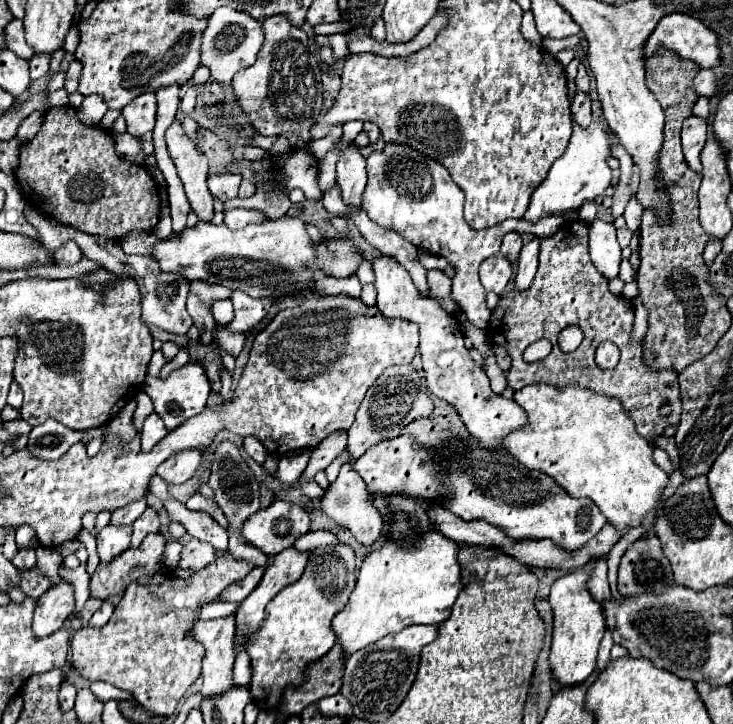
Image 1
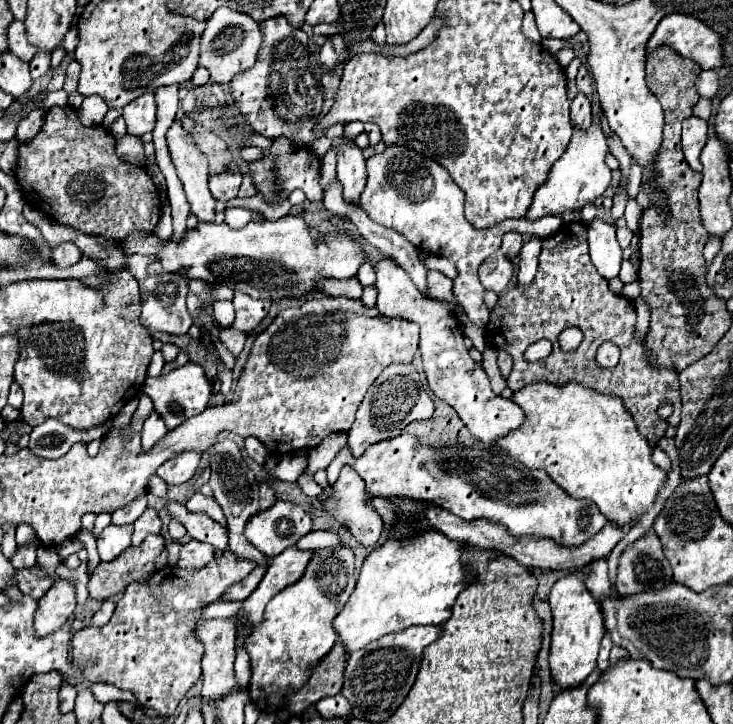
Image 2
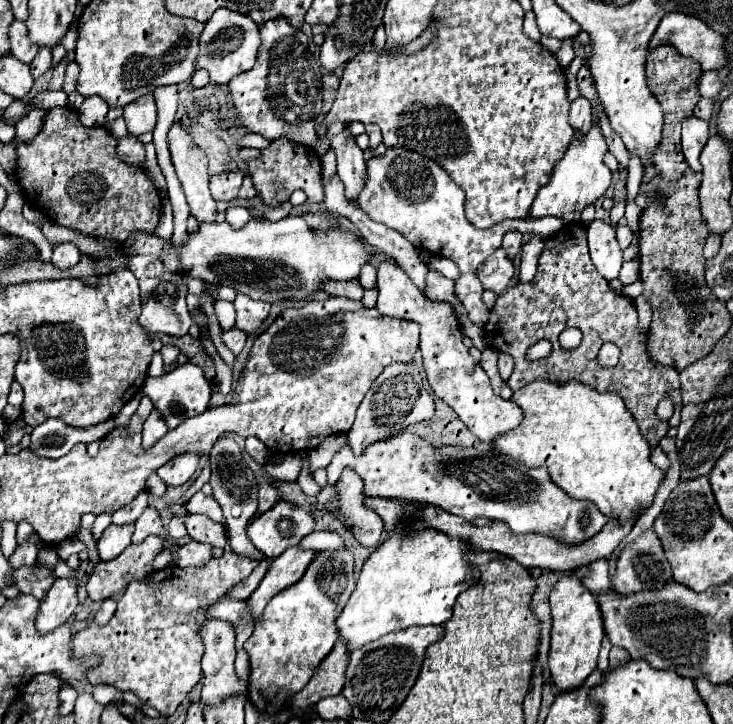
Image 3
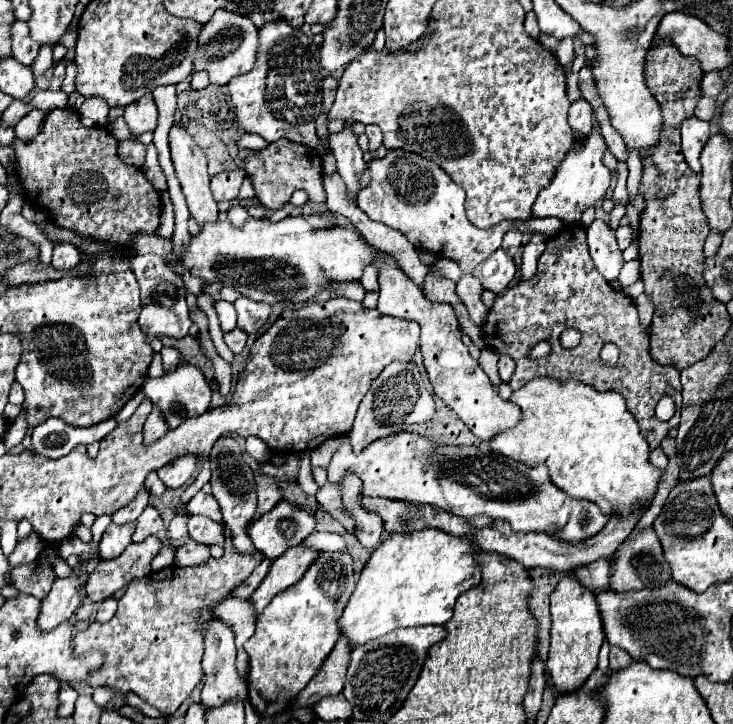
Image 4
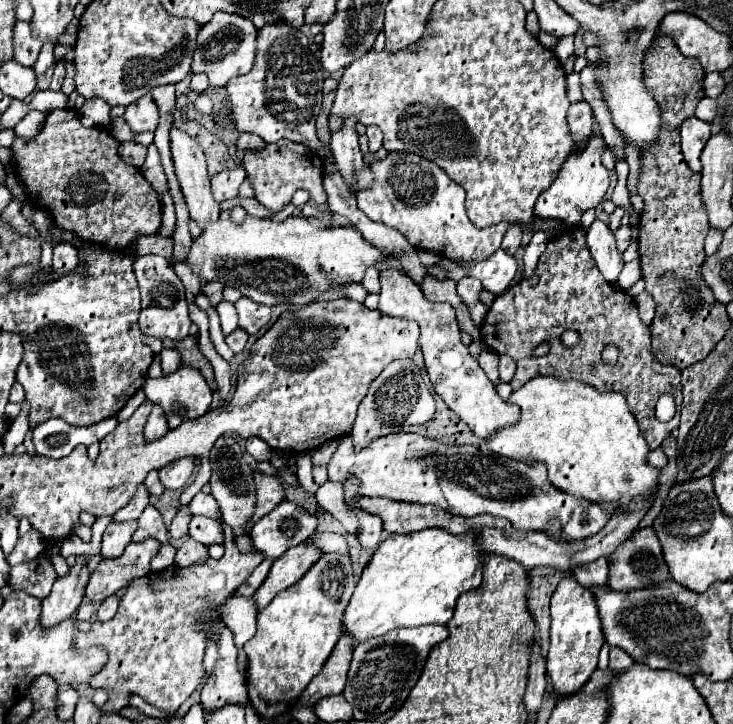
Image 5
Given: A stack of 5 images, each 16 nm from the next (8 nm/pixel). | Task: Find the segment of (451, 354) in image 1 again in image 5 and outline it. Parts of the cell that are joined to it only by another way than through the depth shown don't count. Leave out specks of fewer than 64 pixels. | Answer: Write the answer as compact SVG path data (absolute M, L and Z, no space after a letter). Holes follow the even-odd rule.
M384 266L380 270L380 286L382 286L378 302L380 314L418 322L424 366L434 386L434 392L446 402L448 408L452 408L460 416L464 424L468 424L468 428L478 438L488 440L488 436L492 436L494 432L510 428L512 424L516 424L516 420L520 420L520 408L504 402L496 394L492 382L478 366L478 360L474 360L468 352L468 346L462 344L458 320L450 304L426 300L422 290L416 284L412 284L412 280L402 270L394 270L390 266Z

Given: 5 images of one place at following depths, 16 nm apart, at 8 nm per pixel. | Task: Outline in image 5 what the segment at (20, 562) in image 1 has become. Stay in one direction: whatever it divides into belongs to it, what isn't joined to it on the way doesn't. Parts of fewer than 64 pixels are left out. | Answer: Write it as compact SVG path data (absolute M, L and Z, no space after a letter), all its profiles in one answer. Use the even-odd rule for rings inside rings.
M30 530L24 538L18 540L16 548L12 550L12 554L8 556L8 564L10 566L16 566L20 562L32 562L36 560L36 556L46 548L46 542L44 538L36 532L36 530Z

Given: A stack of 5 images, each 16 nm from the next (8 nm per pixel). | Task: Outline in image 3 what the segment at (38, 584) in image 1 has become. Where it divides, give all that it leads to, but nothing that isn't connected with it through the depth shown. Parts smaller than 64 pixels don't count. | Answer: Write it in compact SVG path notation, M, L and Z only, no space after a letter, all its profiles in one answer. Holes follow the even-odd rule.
M34 564L34 566L30 566L30 568L22 566L22 568L14 570L14 578L16 578L16 586L18 586L18 590L20 590L22 594L30 594L30 596L34 596L34 598L38 598L38 600L40 600L40 598L50 590L50 586L54 584L52 574L50 574L46 568L38 566L38 564Z

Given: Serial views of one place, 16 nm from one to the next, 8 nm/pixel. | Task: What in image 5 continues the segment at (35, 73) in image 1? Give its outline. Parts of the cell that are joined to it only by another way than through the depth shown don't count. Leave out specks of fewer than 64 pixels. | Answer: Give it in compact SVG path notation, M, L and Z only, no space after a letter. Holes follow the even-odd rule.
M46 42L46 44L42 46L42 50L40 50L40 54L38 54L38 60L36 60L36 64L32 66L32 70L36 72L36 76L44 74L44 72L54 64L52 50L54 50L54 44L50 44L50 42Z

